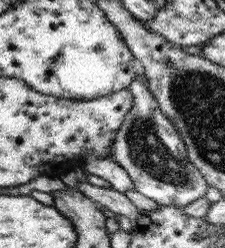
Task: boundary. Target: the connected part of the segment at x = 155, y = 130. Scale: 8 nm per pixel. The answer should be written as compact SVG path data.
M135 76L126 89L133 96L133 105L111 143L111 161L128 175L133 190L158 205L184 207L203 197L207 184L186 160L185 146L176 134L174 125L158 110L155 100L150 96L151 92L147 90L145 76Z

